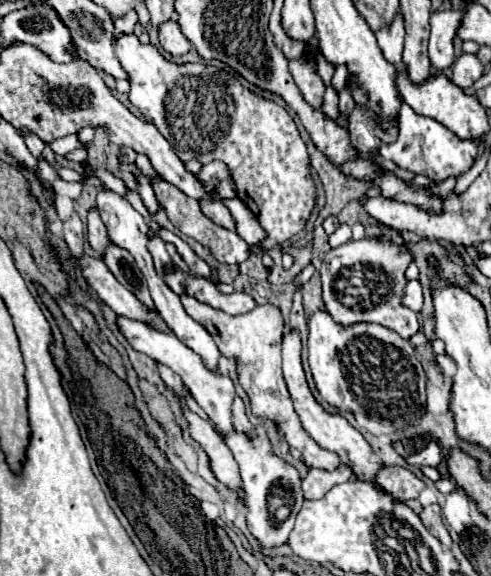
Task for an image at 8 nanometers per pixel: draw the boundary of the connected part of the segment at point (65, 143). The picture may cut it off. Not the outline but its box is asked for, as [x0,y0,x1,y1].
[48,135,82,155]

